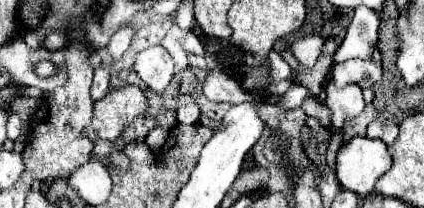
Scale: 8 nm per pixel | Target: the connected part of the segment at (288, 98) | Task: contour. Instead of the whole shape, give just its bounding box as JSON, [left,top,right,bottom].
[279,83,311,109]

